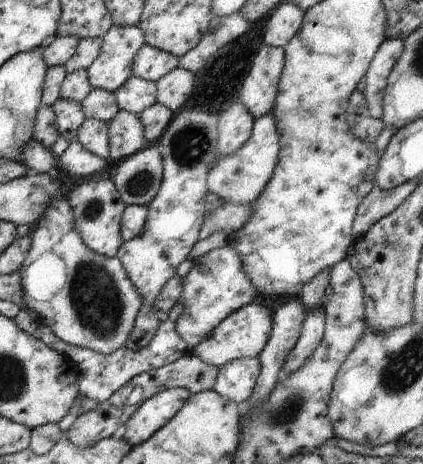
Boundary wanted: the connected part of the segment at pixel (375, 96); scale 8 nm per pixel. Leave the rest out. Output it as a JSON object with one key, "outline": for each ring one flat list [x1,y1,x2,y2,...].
{"outline":[[386,39,378,47,376,55,370,62,366,72,366,97,368,111,374,119,381,119,383,112,384,90,388,85,388,78,394,65,404,53,403,39]]}

